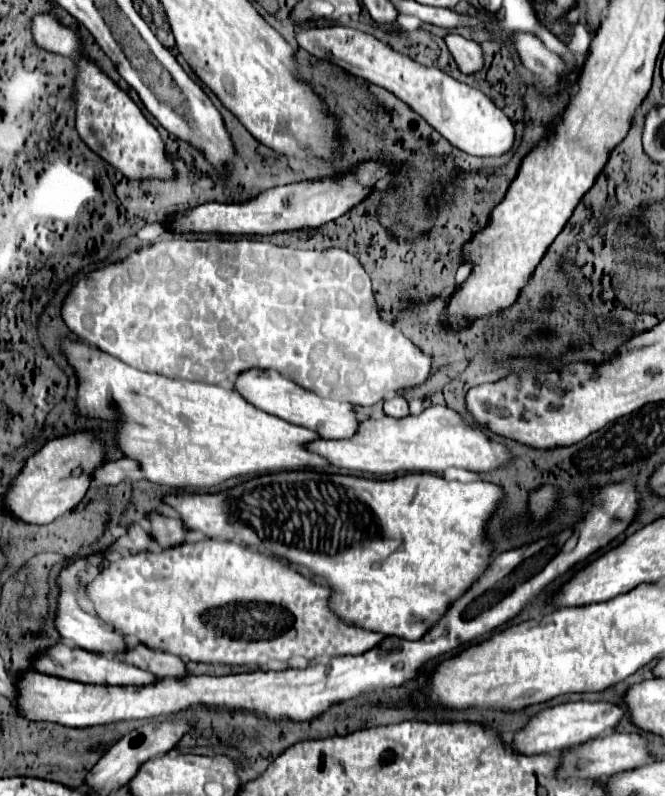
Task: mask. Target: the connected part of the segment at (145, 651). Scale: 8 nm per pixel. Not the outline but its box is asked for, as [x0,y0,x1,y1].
[124,645,186,677]

